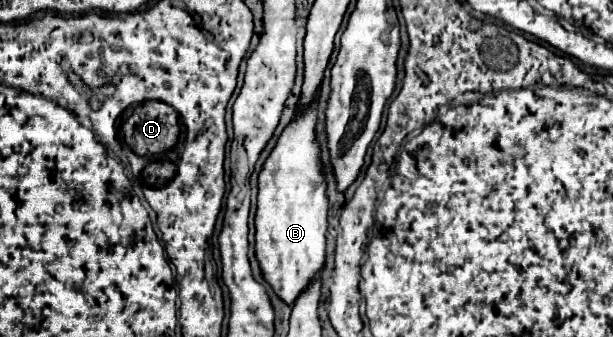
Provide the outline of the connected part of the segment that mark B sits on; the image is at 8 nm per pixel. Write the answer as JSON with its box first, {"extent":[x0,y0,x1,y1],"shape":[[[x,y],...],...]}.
{"extent":[254,100,328,306],"shape":[[[316,100],[298,118],[284,128],[276,148],[258,176],[258,210],[256,210],[256,244],[254,254],[262,278],[272,290],[292,306],[300,290],[308,288],[324,266],[326,228],[328,228],[328,198],[326,180],[320,172],[320,148],[314,136]]]}

